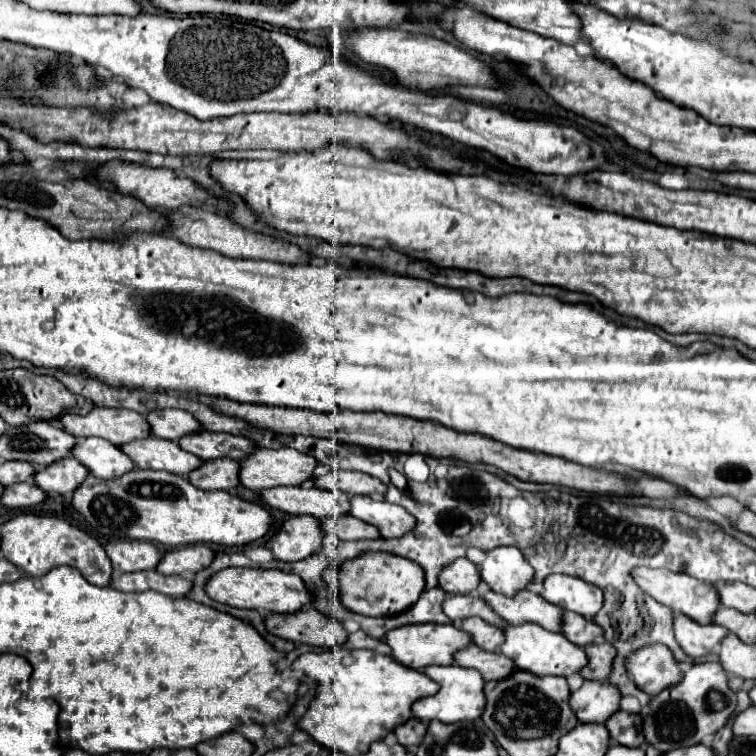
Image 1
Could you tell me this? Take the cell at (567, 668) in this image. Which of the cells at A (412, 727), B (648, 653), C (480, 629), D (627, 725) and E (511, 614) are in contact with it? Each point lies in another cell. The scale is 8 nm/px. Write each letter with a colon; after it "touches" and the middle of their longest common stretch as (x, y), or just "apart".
A: apart
B: apart
C: touches (504, 639)
D: apart
E: touches (535, 623)

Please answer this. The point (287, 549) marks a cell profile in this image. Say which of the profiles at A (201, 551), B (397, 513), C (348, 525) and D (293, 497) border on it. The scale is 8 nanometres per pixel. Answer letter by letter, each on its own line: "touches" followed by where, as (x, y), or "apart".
A: apart
B: apart
C: touches (322, 529)
D: touches (306, 514)

